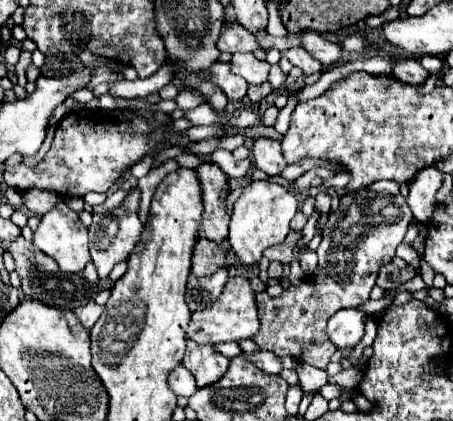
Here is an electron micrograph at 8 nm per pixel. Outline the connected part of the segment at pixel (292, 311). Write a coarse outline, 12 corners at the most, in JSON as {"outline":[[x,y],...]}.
{"outline":[[344,194],[322,272],[256,294],[254,342],[324,370],[336,310],[370,298],[412,212],[402,194]]}

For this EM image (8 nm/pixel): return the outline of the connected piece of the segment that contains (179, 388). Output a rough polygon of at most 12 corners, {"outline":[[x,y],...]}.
{"outline":[[178,366],[168,374],[176,396],[188,398],[196,390],[190,370]]}

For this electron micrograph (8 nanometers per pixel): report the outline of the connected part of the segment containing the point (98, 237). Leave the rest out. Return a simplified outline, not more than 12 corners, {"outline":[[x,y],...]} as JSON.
{"outline":[[140,188],[94,214],[90,254],[100,278],[138,244]]}

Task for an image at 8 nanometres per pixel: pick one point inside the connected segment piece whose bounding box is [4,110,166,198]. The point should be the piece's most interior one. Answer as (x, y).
(90, 149)

